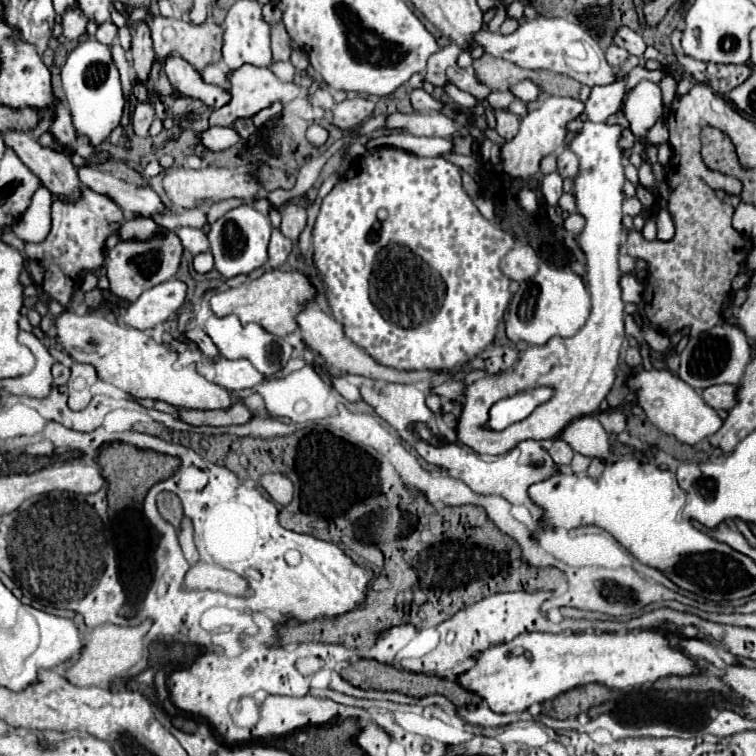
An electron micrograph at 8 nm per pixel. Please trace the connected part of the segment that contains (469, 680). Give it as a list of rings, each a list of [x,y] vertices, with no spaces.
[[[654,629],[630,631],[624,635],[618,635],[618,633],[600,633],[600,635],[524,633],[524,635],[518,635],[510,643],[498,643],[482,653],[478,653],[474,667],[460,673],[456,677],[456,681],[464,689],[470,689],[472,693],[486,699],[494,713],[516,713],[516,711],[526,711],[532,703],[542,703],[542,701],[554,699],[560,693],[566,693],[574,687],[582,687],[588,683],[600,683],[600,685],[606,685],[612,689],[624,689],[628,685],[642,685],[648,681],[652,683],[652,681],[666,677],[666,675],[696,673],[698,669],[694,667],[694,663],[684,653],[680,653],[676,647],[670,645],[670,641],[666,639],[666,633],[668,631],[654,631]]]

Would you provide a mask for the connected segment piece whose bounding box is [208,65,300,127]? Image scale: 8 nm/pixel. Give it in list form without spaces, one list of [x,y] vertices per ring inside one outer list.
[[[242,65],[238,69],[234,69],[230,75],[228,75],[228,83],[230,83],[230,101],[220,107],[220,109],[214,109],[208,117],[208,123],[210,125],[226,125],[226,127],[232,127],[234,121],[238,119],[250,119],[254,117],[258,111],[270,107],[274,101],[292,101],[298,97],[300,89],[298,85],[294,83],[282,83],[270,67],[254,67],[254,65]]]

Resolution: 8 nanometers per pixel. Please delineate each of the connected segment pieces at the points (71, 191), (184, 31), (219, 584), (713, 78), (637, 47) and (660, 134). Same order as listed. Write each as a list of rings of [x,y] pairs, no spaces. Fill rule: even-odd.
[[[8,131],[4,135],[6,147],[14,149],[16,155],[38,175],[44,187],[50,189],[52,195],[78,201],[82,195],[82,183],[78,179],[78,169],[70,161],[70,157],[52,147],[42,147],[36,139],[22,131]]]
[[[154,17],[150,23],[152,41],[156,55],[164,61],[168,53],[182,55],[188,63],[192,63],[196,69],[204,69],[208,63],[220,63],[222,61],[222,43],[224,43],[224,27],[210,21],[208,25],[192,25],[188,21],[178,19],[166,19],[166,17]]]
[[[196,563],[186,575],[188,589],[214,589],[230,595],[248,595],[248,583],[234,571],[218,565]],[[224,591],[224,592],[222,592]]]
[[[676,55],[678,63],[700,83],[706,83],[712,87],[716,93],[726,95],[740,83],[744,83],[750,75],[752,69],[748,65],[718,65],[718,63],[704,63],[690,59],[686,55]]]
[[[620,27],[620,29],[616,31],[614,43],[616,43],[618,47],[624,47],[624,49],[626,49],[628,53],[632,53],[632,55],[638,55],[638,57],[642,57],[642,53],[644,53],[644,49],[646,49],[644,39],[642,39],[636,31],[632,31],[632,29],[628,29],[628,27]]]
[[[658,119],[654,127],[648,129],[646,139],[648,139],[648,145],[656,145],[656,147],[662,143],[668,143],[668,125],[664,123],[664,119]]]

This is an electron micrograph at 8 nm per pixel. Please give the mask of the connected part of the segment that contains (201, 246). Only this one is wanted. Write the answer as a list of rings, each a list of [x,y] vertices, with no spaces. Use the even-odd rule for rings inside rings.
[[[182,227],[176,231],[176,235],[180,237],[184,249],[188,249],[192,255],[204,253],[208,251],[208,237],[202,229],[194,229],[194,227]]]

